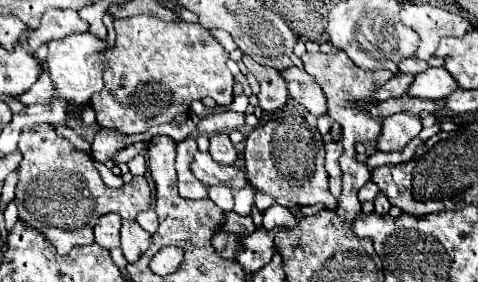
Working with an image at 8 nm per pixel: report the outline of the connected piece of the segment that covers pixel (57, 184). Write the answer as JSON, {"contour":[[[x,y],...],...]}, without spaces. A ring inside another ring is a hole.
{"contour":[[[48,124],[26,128],[20,134],[18,148],[24,154],[16,186],[18,212],[22,220],[40,230],[60,254],[68,254],[74,246],[92,244],[94,224],[100,216],[118,212],[122,218],[134,220],[138,212],[150,208],[152,188],[144,176],[136,176],[130,184],[124,184],[118,190],[108,188],[88,152],[76,150],[74,144],[70,144],[64,136],[58,136]]]}

